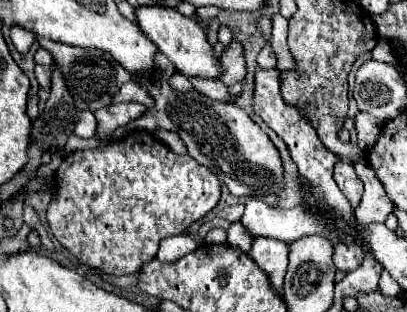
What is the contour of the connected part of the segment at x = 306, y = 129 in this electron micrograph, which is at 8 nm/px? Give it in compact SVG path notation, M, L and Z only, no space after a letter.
M260 67L256 69L254 109L264 119L264 123L268 127L272 127L278 133L278 137L288 145L290 157L298 165L298 171L304 177L304 181L308 181L314 197L324 201L332 211L340 213L342 221L346 221L348 225L354 225L356 219L354 219L352 207L350 207L348 199L344 199L342 191L338 189L338 185L332 179L332 167L334 167L334 163L338 163L338 157L320 143L316 131L310 127L310 123L302 115L298 115L298 111L294 107L288 107L286 103L282 103L282 97L280 97L280 71L278 69L270 69L270 71L264 71Z

